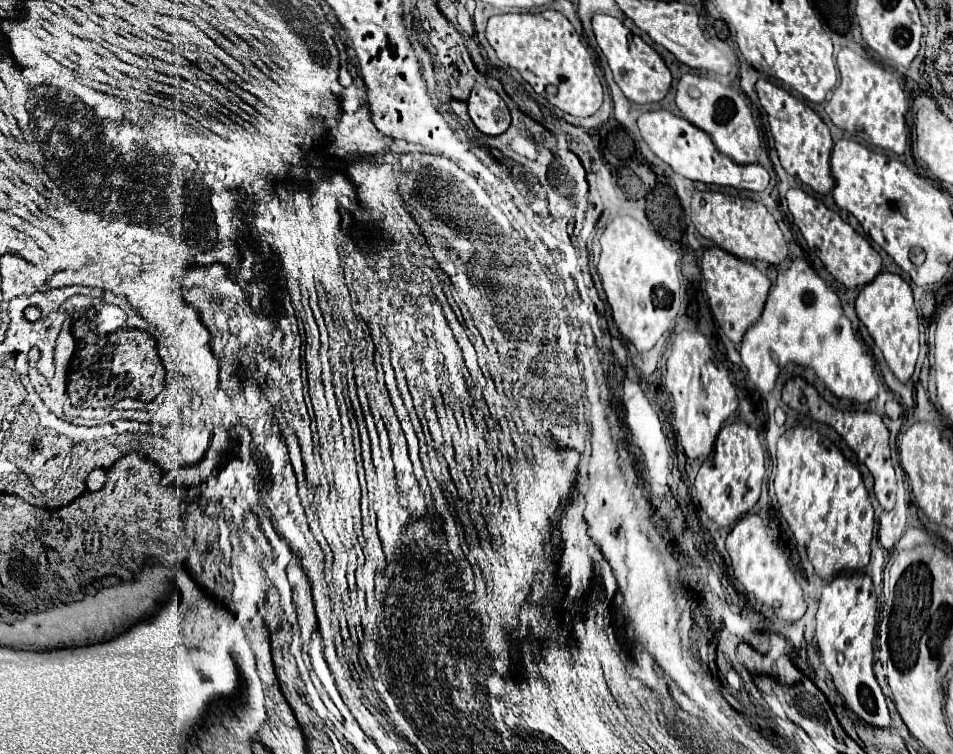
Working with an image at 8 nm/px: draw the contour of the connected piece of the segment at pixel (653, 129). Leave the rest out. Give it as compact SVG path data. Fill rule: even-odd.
M666 109L642 113L638 117L638 129L640 129L644 141L648 143L648 147L662 161L666 161L676 173L680 173L686 179L714 183L714 185L728 185L728 187L748 189L748 191L764 191L768 181L770 181L770 175L762 165L758 165L758 163L750 163L750 165L734 163L730 157L722 155L716 149L716 145L712 143L712 139L704 131L700 131L698 127L694 127L686 119L676 117L674 113L670 113Z

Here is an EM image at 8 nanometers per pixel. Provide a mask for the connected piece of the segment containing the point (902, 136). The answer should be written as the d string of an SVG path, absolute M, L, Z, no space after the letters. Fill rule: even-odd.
M844 47L838 53L838 69L840 69L840 85L826 105L826 113L832 119L832 123L870 145L894 153L904 153L908 139L906 129L908 103L898 77L880 67L878 63L870 61L868 57L854 53L848 47Z

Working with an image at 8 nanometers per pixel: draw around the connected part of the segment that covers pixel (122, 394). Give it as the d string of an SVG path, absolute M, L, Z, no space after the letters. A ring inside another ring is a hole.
M88 311L72 325L72 333L76 337L76 351L68 369L68 397L74 407L112 407L126 397L148 403L164 389L164 367L150 333L120 329L100 337L90 329Z

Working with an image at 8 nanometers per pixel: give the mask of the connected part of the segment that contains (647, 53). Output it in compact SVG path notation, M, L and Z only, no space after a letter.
M594 15L592 29L594 29L596 41L598 41L602 53L608 59L616 85L622 89L622 93L630 101L644 105L644 103L654 103L654 101L664 99L664 95L668 93L668 87L672 83L672 75L670 75L664 59L650 45L646 45L638 35L634 35L630 29L626 29L612 15Z

